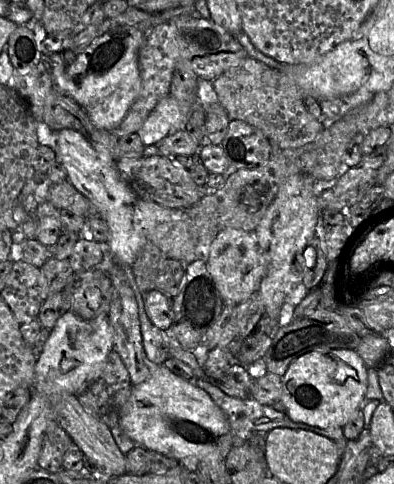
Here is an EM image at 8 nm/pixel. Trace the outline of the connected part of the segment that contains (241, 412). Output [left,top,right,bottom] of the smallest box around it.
[163,358,347,455]

